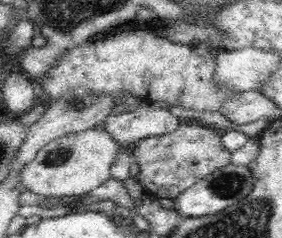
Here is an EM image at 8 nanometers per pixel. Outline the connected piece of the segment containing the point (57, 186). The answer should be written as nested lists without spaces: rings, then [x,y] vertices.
[[[106,129],[68,133],[41,148],[37,158],[23,169],[20,183],[24,188],[44,196],[85,195],[112,178],[111,169],[120,150],[121,146]]]

